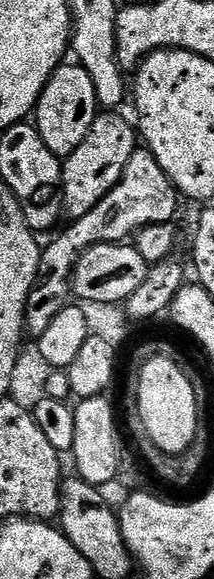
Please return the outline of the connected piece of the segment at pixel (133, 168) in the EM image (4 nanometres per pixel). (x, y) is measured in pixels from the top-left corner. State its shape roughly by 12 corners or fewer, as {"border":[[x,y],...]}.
{"border":[[134,150],[96,208],[42,246],[26,334],[71,305],[88,248],[174,222],[178,189]]}

